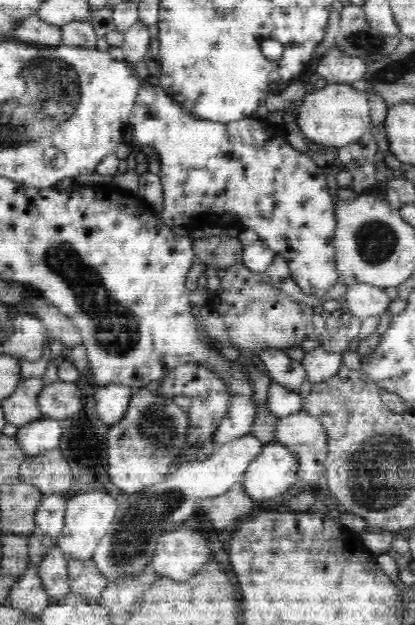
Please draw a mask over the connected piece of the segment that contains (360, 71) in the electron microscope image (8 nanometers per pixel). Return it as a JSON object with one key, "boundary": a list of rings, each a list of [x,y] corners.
{"boundary":[[[333,46],[324,53],[315,71],[316,77],[323,77],[332,84],[347,84],[361,80],[366,74],[369,63],[362,58],[349,56]]]}

